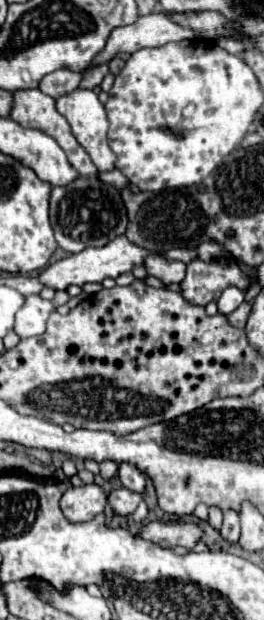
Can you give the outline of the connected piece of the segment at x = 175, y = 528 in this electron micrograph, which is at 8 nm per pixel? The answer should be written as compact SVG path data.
M148 522L142 530L142 538L152 540L166 548L184 546L186 550L192 550L194 544L204 538L204 530L194 522L176 522L176 524Z

